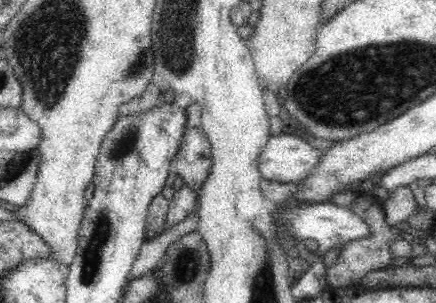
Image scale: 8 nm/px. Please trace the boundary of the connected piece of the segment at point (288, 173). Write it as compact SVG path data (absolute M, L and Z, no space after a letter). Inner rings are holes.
M282 132L268 138L258 160L264 180L296 184L319 164L321 152L306 140Z

